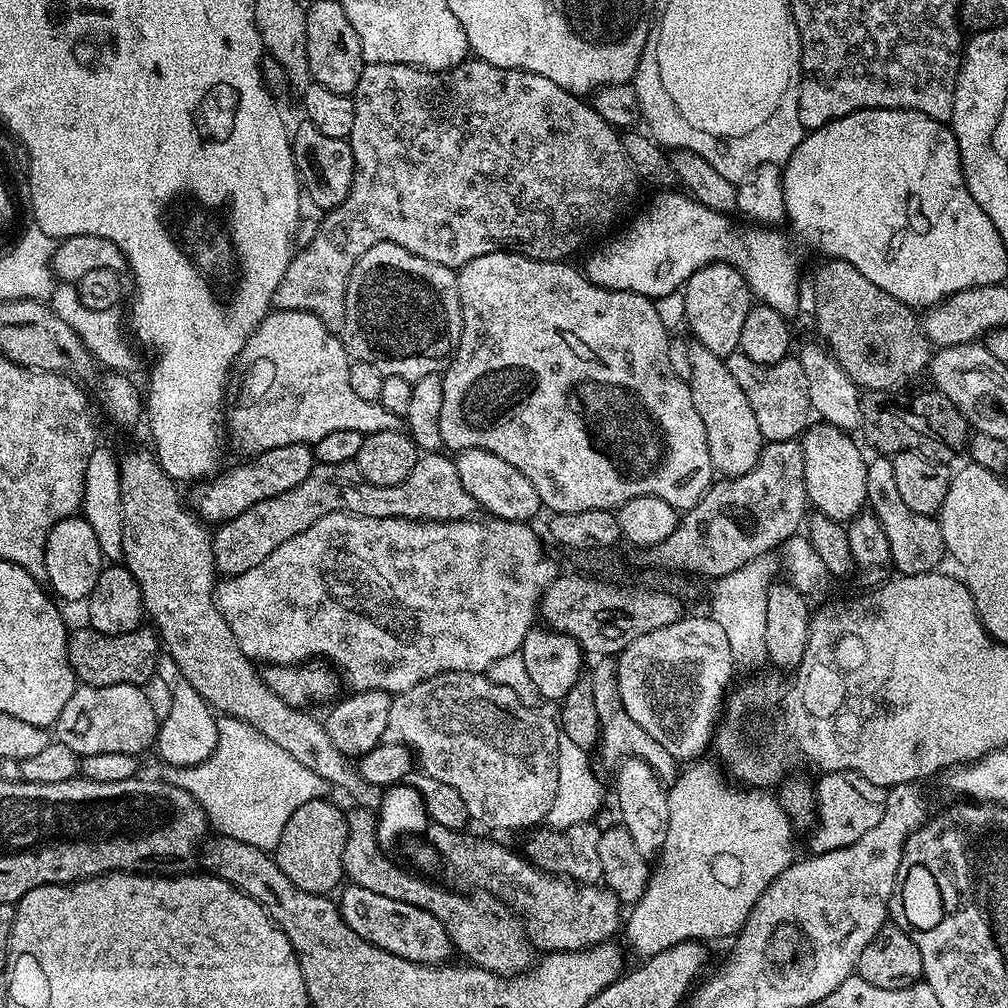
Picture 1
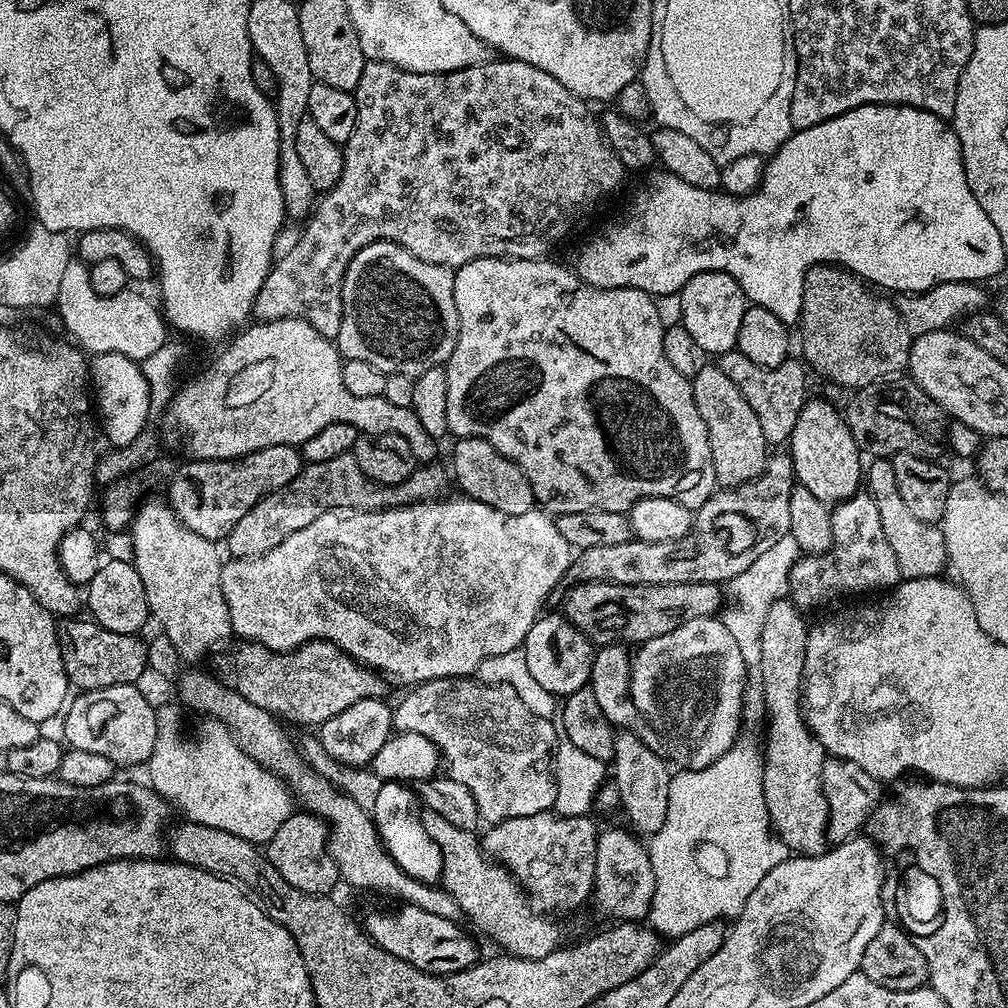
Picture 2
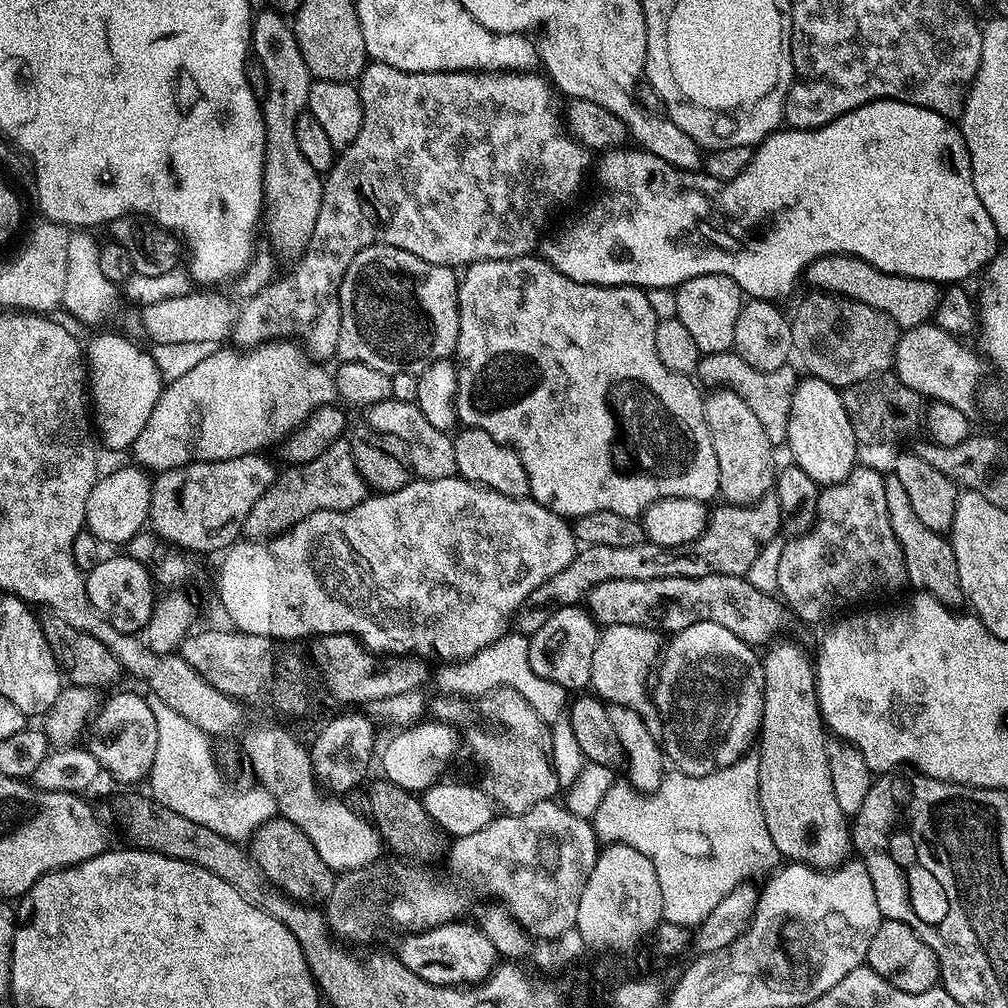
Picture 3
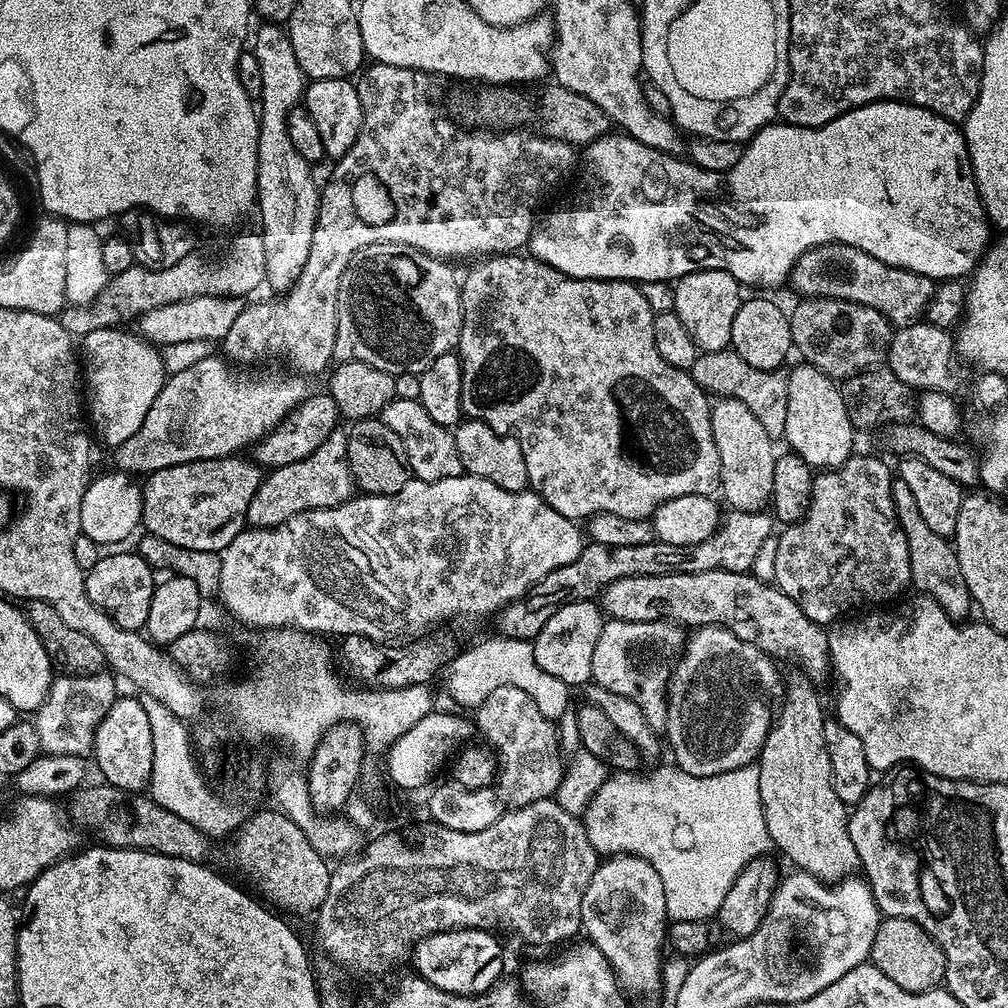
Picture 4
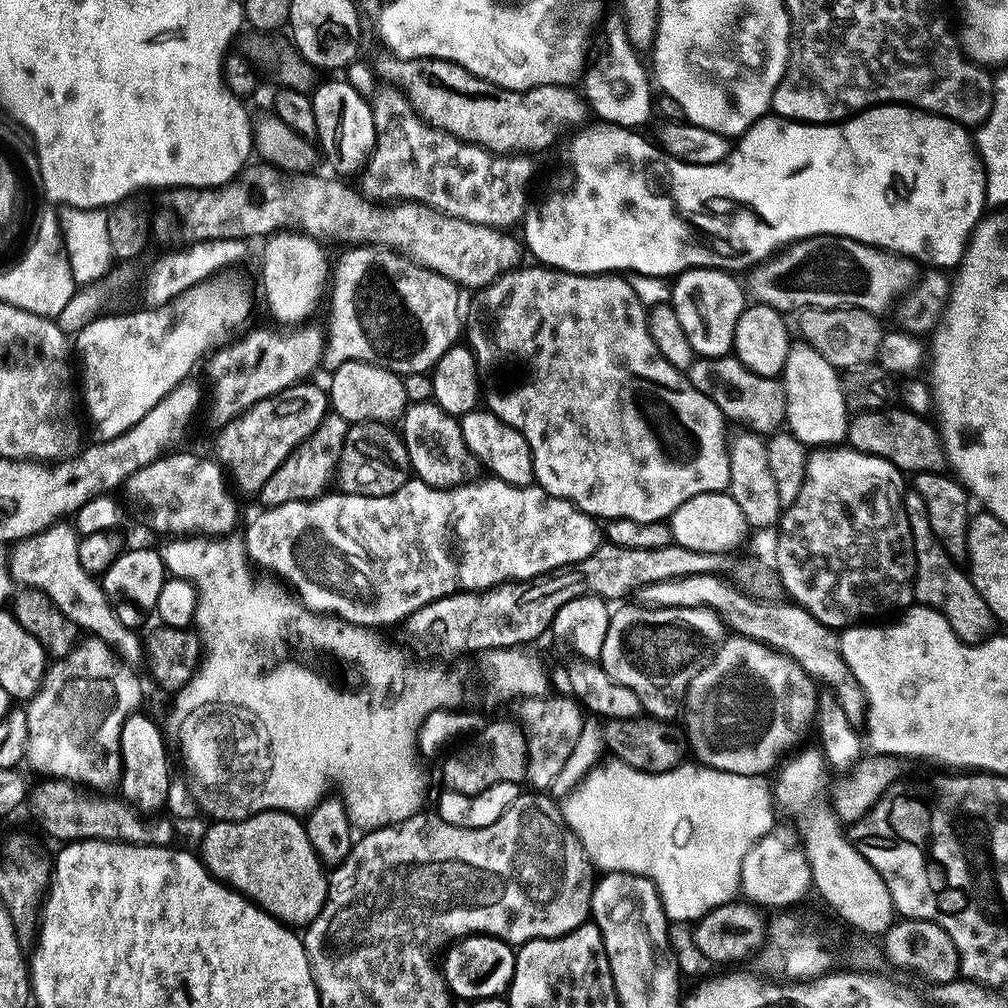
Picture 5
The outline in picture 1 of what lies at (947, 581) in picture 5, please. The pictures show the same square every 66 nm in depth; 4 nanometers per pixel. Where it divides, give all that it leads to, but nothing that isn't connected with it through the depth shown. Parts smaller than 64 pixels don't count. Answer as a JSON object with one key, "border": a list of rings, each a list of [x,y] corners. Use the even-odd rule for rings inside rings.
{"border":[[[876,454],[867,461],[866,501],[872,515],[878,518],[882,530],[886,534],[886,542],[890,544],[891,567],[901,576],[935,572],[941,567],[940,559],[945,559],[946,549],[940,521],[936,516],[914,514],[906,502],[902,502],[898,494],[898,486],[894,479],[894,466],[891,459],[884,454]]]}

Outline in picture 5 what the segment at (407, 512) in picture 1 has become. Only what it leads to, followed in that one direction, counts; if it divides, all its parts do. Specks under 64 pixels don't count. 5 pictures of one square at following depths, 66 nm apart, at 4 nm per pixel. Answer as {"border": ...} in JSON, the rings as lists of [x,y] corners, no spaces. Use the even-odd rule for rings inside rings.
{"border":[[[329,411],[314,431],[289,454],[286,462],[282,462],[282,466],[278,466],[278,470],[274,470],[274,474],[270,474],[268,481],[260,487],[258,499],[261,500],[261,505],[264,508],[274,508],[286,502],[317,500],[318,497],[325,495],[331,489],[328,487],[333,487],[336,467],[340,461],[349,427],[346,418]]]}

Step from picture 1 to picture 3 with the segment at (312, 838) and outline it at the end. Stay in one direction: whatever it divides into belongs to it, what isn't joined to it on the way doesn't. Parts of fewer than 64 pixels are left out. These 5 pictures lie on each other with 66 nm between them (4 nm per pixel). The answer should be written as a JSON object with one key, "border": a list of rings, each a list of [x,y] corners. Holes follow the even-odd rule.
{"border":[[[273,818],[261,825],[250,840],[250,851],[258,866],[293,900],[300,901],[301,904],[311,904],[320,906],[327,901],[328,896],[334,890],[337,877],[332,869],[318,858],[318,850],[314,850],[314,842],[294,826],[294,822],[283,818]]]}

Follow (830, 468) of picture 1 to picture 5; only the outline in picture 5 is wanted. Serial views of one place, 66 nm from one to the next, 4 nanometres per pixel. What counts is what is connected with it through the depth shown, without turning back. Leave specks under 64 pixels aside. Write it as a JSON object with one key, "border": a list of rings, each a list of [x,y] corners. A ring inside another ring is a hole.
{"border":[[[803,342],[797,343],[788,352],[782,383],[786,394],[787,431],[805,446],[836,446],[847,437],[850,413],[842,394],[842,376],[822,354]]]}

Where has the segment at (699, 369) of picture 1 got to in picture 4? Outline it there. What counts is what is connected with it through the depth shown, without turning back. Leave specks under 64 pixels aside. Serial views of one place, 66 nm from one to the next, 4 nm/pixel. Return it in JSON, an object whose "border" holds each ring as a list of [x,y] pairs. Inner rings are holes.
{"border":[[[720,398],[712,404],[712,413],[710,414],[710,430],[714,434],[714,446],[718,446],[718,462],[720,463],[720,486],[719,491],[724,492],[723,503],[729,509],[737,512],[758,512],[769,507],[774,490],[774,466],[778,455],[777,445],[766,434],[762,422],[742,406],[742,402]]]}

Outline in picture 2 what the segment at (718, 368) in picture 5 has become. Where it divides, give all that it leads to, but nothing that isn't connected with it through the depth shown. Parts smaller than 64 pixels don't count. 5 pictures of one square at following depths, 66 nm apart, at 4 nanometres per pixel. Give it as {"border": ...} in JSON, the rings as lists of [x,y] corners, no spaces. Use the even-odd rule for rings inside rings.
{"border":[[[735,350],[723,352],[718,358],[718,366],[742,390],[742,398],[750,402],[750,410],[758,414],[758,423],[762,426],[762,434],[766,434],[769,445],[787,445],[794,434],[794,422],[798,422],[798,414],[802,414],[808,392],[808,380],[804,377],[806,368],[799,359],[789,358],[773,368],[758,366],[758,362],[750,362],[746,354]]]}

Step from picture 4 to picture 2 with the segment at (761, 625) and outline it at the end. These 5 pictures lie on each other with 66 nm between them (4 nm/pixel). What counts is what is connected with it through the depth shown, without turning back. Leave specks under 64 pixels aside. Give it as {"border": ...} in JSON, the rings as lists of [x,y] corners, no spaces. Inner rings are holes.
{"border":[[[586,582],[573,584],[567,590],[569,592],[564,596],[562,615],[596,646],[611,644],[615,640],[639,646],[650,638],[670,634],[675,628],[694,618],[716,616],[722,608],[722,588],[718,584]]]}

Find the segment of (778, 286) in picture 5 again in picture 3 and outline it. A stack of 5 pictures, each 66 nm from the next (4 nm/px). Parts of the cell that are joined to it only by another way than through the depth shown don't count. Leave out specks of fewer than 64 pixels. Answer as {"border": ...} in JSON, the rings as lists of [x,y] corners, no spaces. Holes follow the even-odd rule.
{"border":[[[820,256],[808,265],[806,280],[812,283],[813,289],[848,296],[866,306],[874,306],[874,310],[882,310],[901,330],[929,323],[936,315],[942,295],[941,285],[935,280],[891,276],[856,256]]]}

